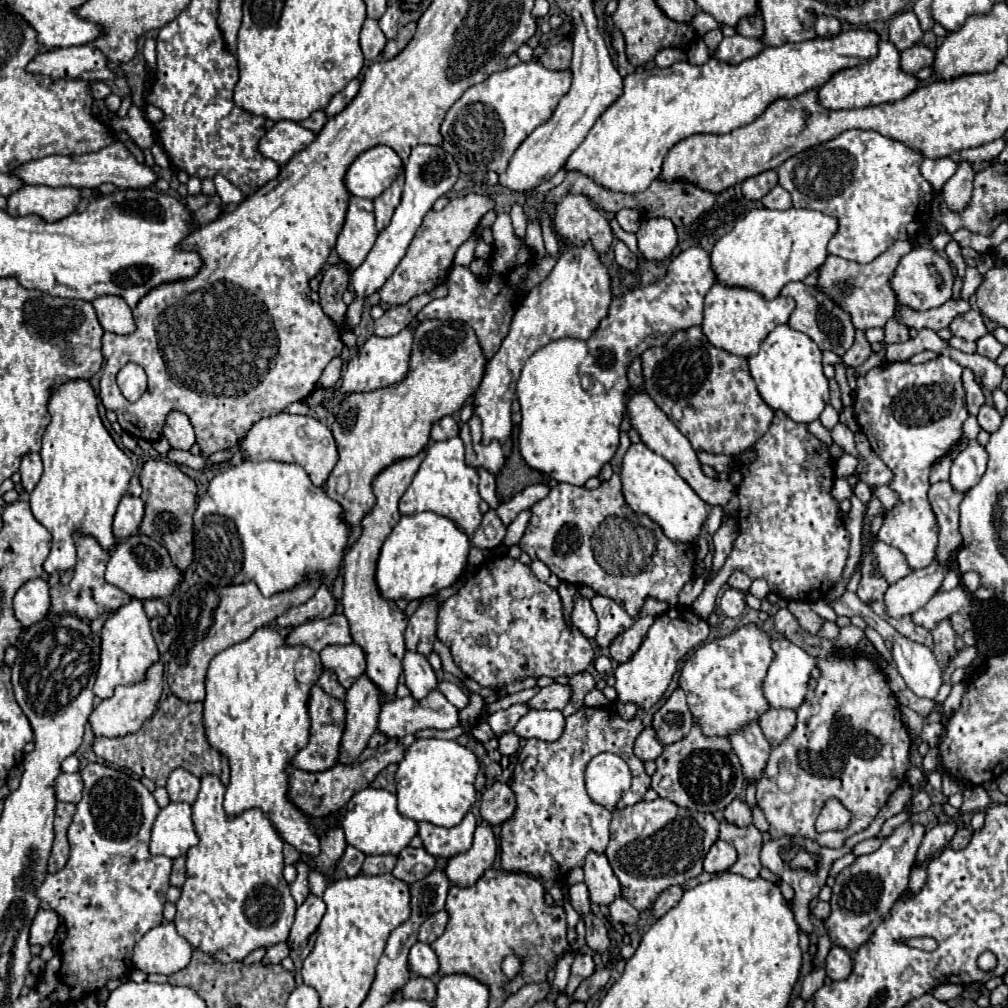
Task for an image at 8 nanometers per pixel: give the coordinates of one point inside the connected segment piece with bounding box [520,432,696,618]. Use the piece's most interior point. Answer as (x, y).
(591, 537)

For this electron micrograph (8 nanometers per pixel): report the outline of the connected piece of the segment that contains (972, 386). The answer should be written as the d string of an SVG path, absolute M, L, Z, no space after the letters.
M970 370L962 372L962 382L964 382L964 390L966 390L966 408L968 408L968 414L976 416L980 406L984 404L982 386L974 380L974 374Z

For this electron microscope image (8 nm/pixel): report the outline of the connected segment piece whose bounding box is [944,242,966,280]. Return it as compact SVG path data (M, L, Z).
M950 242L948 246L946 246L946 256L956 264L956 268L958 268L958 276L960 276L960 280L964 280L964 270L966 270L966 262L964 262L964 258L962 258L962 252L960 252L960 246L958 246L958 242Z

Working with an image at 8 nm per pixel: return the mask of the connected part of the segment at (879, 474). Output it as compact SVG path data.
M856 432L854 434L854 440L856 440L856 448L862 456L858 468L856 468L856 474L860 480L868 482L868 486L882 486L882 484L890 484L894 474L892 470L872 452L870 444L868 444L868 438L864 432Z

